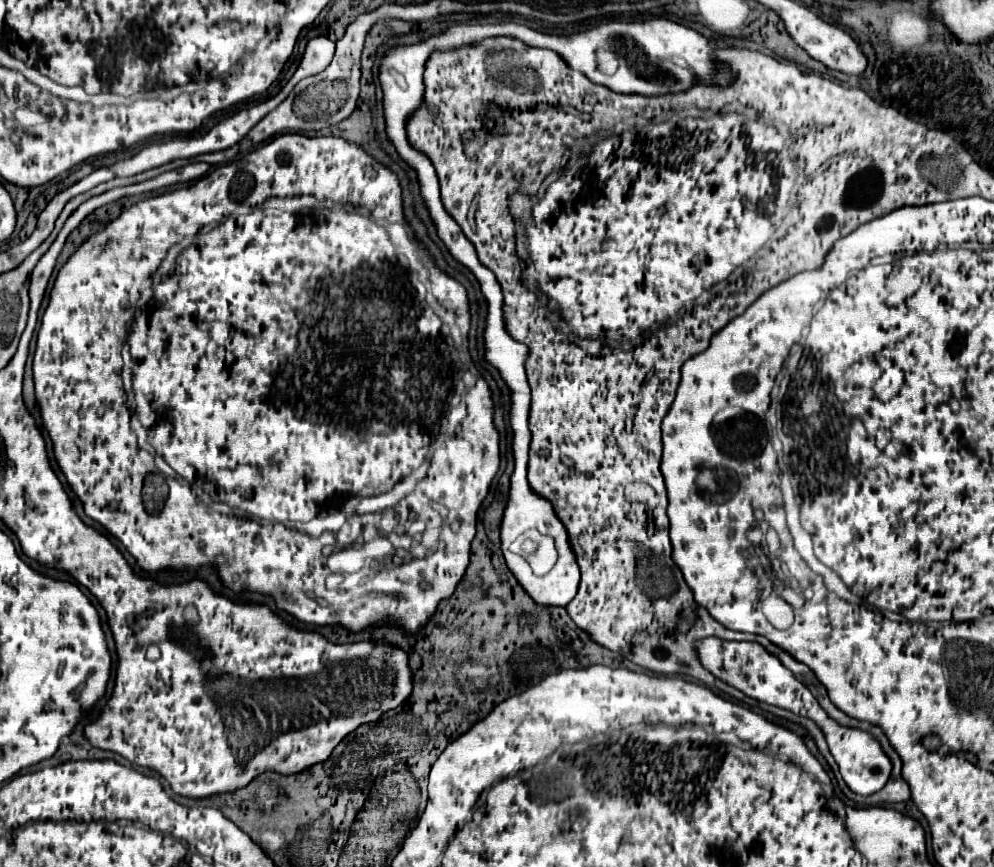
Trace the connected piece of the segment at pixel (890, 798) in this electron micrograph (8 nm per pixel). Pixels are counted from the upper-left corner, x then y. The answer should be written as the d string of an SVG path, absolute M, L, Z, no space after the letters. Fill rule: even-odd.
M878 736L876 740L882 744L882 750L886 752L886 756L894 762L894 770L892 770L890 780L886 782L886 786L884 786L880 792L868 796L868 798L866 798L866 804L878 804L878 802L904 802L904 800L910 798L910 790L908 790L908 784L904 782L904 778L900 776L900 758L898 758L898 754L890 748L890 742L888 742L886 736Z

